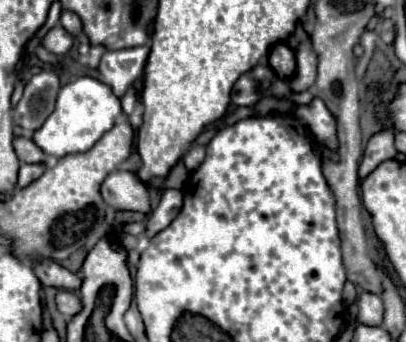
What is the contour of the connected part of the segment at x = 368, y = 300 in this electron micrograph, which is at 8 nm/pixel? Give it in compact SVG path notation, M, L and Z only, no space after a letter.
M361 293L357 299L359 313L357 321L361 325L381 325L383 323L383 301L373 293Z

